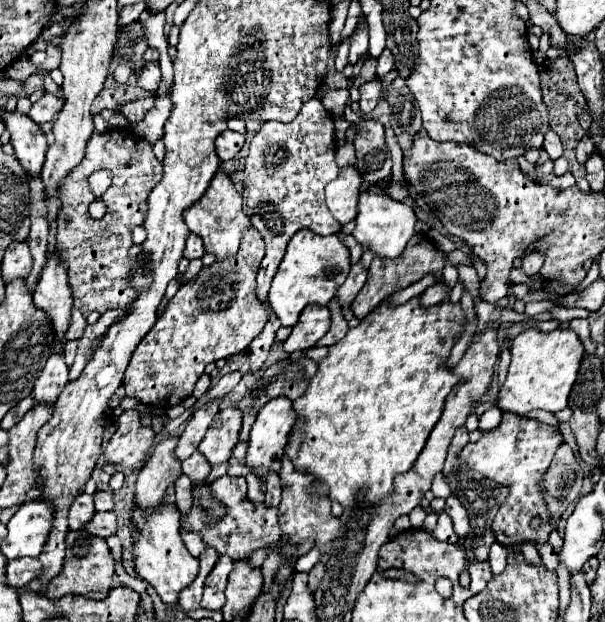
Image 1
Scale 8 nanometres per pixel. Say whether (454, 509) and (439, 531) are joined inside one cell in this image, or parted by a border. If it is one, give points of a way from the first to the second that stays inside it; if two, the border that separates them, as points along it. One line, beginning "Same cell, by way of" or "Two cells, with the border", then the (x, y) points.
Two cells, with the border (444, 511), (451, 518), (454, 532), (459, 536), (459, 538)

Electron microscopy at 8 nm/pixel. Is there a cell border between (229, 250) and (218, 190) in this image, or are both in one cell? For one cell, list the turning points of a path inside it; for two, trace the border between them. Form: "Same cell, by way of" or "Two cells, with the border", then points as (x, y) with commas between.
Same cell, by way of (228, 227), (227, 202)

